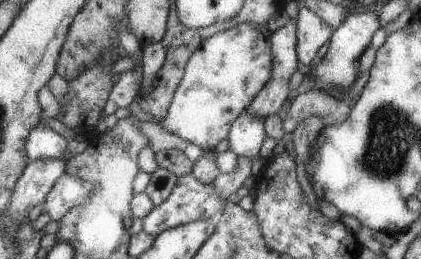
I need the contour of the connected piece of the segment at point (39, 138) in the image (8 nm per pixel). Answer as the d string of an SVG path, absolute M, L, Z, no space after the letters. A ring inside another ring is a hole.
M40 123L29 133L25 141L25 155L30 161L61 159L67 155L67 140L63 135Z

